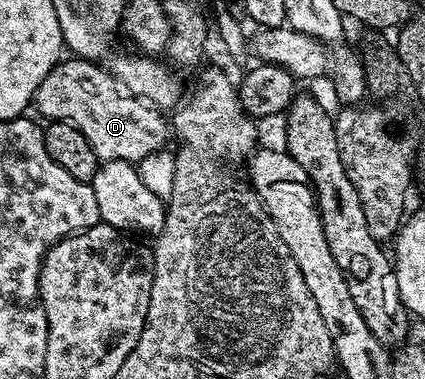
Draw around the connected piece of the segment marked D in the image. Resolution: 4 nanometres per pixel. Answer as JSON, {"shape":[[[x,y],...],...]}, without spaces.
{"shape":[[[71,56],[70,61],[67,59],[59,60],[58,64],[52,67],[52,71],[48,71],[48,75],[44,75],[44,79],[40,83],[40,87],[34,92],[32,102],[33,108],[38,108],[37,116],[39,118],[46,117],[50,121],[69,121],[71,125],[75,125],[80,131],[80,135],[84,135],[84,139],[88,139],[88,143],[92,145],[92,151],[96,151],[99,162],[112,160],[122,160],[136,163],[140,159],[144,159],[144,155],[152,155],[157,149],[163,148],[166,142],[166,129],[168,133],[168,121],[164,118],[163,110],[157,105],[151,105],[142,97],[132,97],[125,91],[114,89],[102,89],[108,82],[105,72],[98,70],[99,66],[93,61],[87,61],[81,57]]]}

